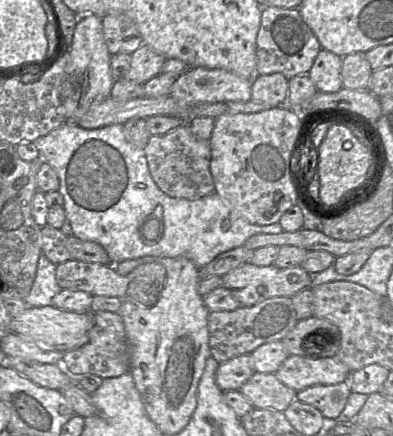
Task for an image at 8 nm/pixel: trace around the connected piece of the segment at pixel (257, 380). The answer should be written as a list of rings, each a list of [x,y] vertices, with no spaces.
[[[254,372],[239,391],[256,409],[283,412],[294,400],[297,392],[283,384],[274,373]]]

